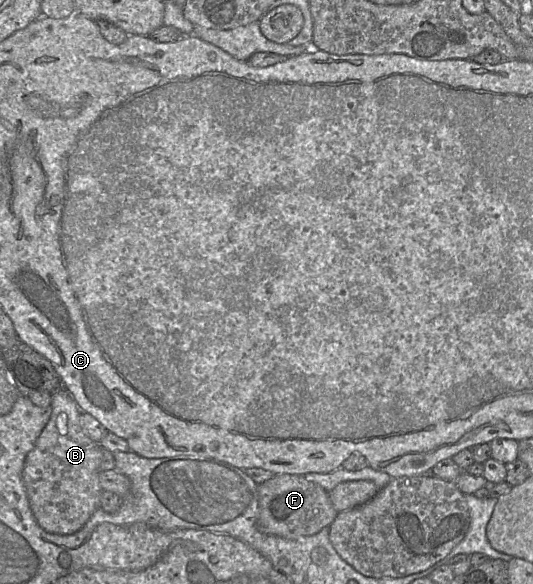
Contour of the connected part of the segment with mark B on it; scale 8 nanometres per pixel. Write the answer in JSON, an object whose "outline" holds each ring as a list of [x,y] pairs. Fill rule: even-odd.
{"outline":[[[64,388],[52,394],[50,406],[50,419],[26,457],[22,479],[38,524],[51,533],[72,534],[101,507],[103,489],[99,474],[103,448],[83,431],[80,425],[82,412]]]}

